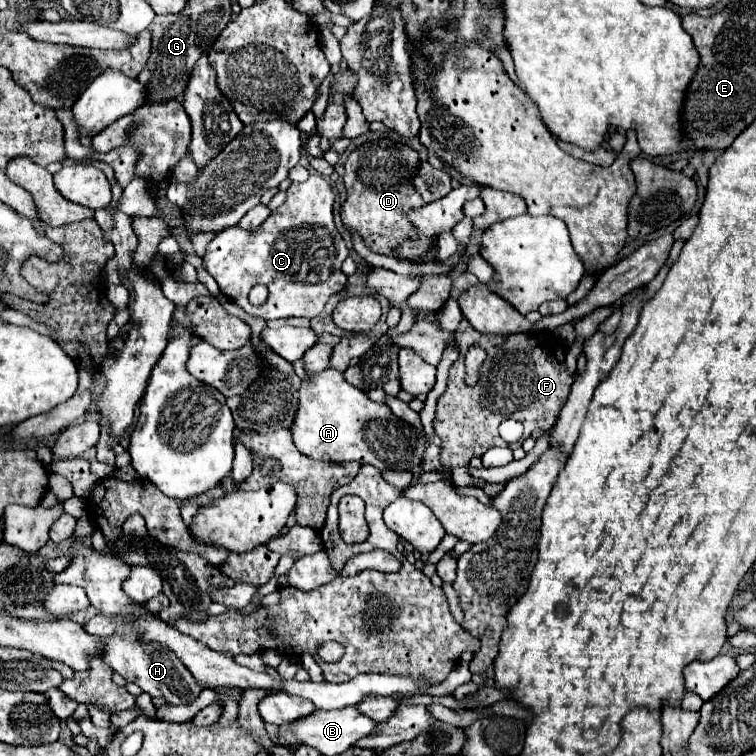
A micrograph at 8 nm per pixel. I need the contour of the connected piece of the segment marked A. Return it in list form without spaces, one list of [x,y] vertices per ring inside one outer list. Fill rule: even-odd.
[[[325,369],[309,375],[309,381],[299,389],[299,409],[291,427],[297,449],[319,461],[359,461],[377,467],[379,471],[419,471],[429,443],[425,433],[419,433],[409,423],[391,413],[385,403],[371,401],[361,389],[349,385],[343,373]]]

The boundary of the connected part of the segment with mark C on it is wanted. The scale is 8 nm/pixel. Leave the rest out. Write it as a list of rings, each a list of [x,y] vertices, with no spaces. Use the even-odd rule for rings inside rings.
[[[311,173],[311,177],[305,183],[291,183],[291,187],[287,189],[285,203],[277,211],[273,211],[267,217],[267,221],[257,227],[257,231],[243,231],[239,227],[229,227],[217,233],[207,247],[207,253],[203,257],[203,267],[217,281],[219,289],[251,315],[263,319],[317,317],[323,311],[327,299],[339,293],[347,285],[347,275],[341,271],[341,263],[347,257],[347,247],[333,223],[333,201],[335,193],[319,173]],[[255,285],[265,285],[269,289],[269,297],[261,307],[251,305],[247,299],[251,287]]]

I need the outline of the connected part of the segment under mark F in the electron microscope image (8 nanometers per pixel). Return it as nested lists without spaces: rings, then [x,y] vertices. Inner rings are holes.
[[[461,319],[457,331],[455,331],[455,345],[459,347],[459,357],[449,369],[449,381],[445,393],[437,399],[437,411],[433,419],[435,435],[443,441],[443,451],[441,451],[441,463],[443,467],[459,467],[459,465],[469,465],[471,457],[481,457],[487,449],[491,447],[509,447],[517,449],[521,443],[531,435],[535,429],[551,429],[559,409],[565,405],[569,389],[577,377],[577,373],[569,373],[565,367],[565,353],[567,347],[557,335],[543,335],[543,333],[521,333],[521,335],[509,335],[509,337],[493,337],[493,335],[481,335],[471,327],[467,319]],[[477,343],[487,351],[487,359],[491,359],[483,371],[481,371],[481,381],[477,387],[467,387],[465,385],[465,353],[467,349]],[[503,419],[517,419],[525,425],[525,431],[517,443],[507,443],[499,437],[497,427]]]

